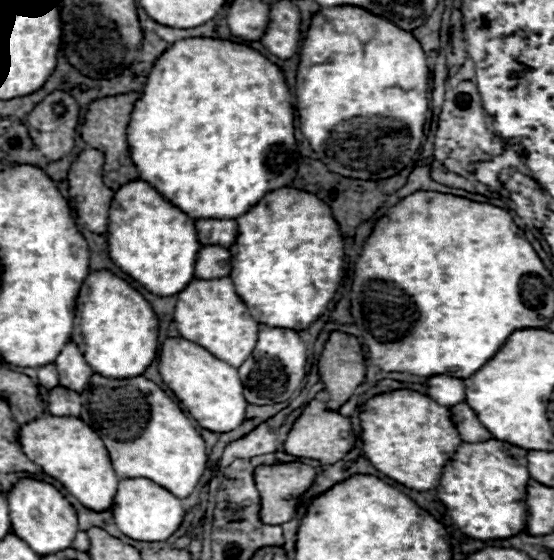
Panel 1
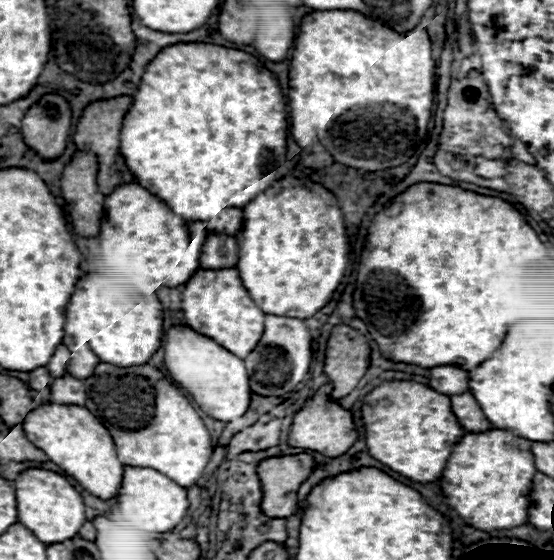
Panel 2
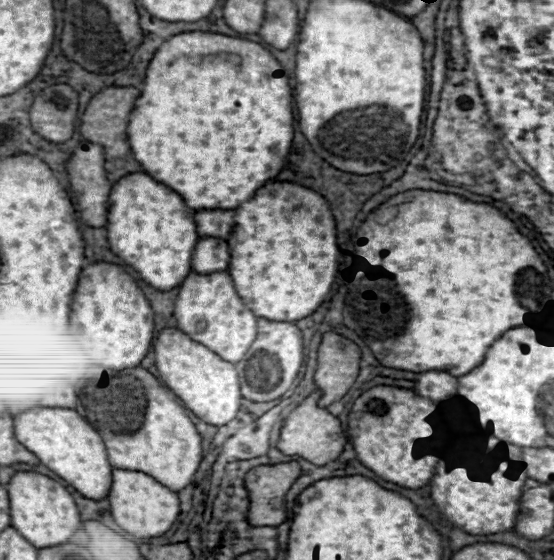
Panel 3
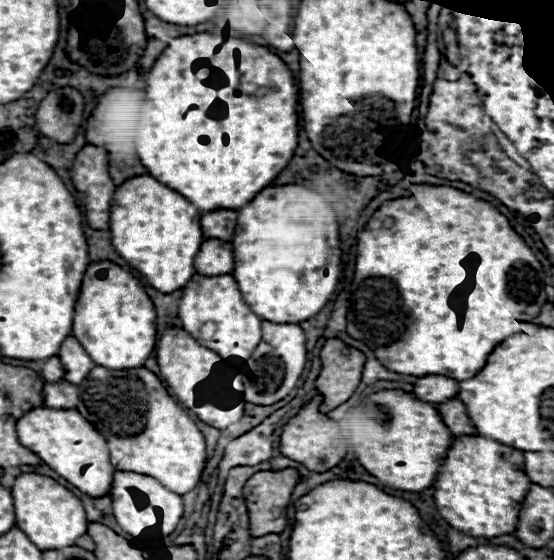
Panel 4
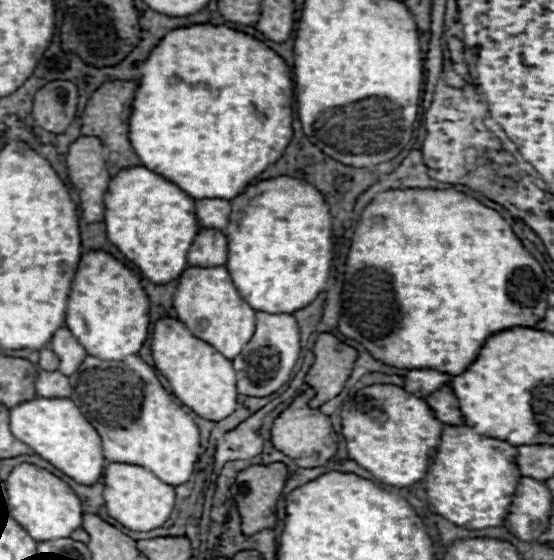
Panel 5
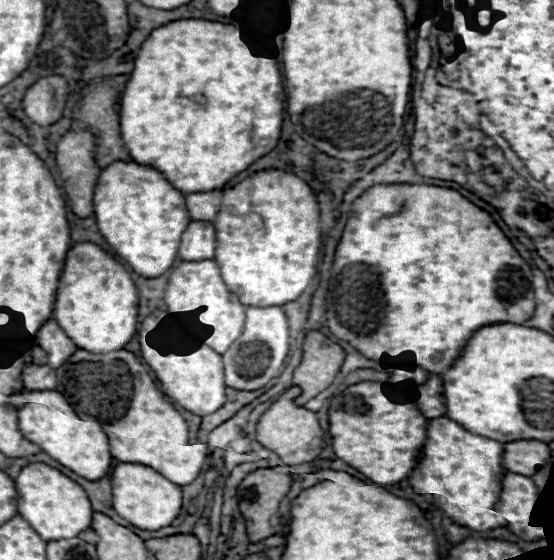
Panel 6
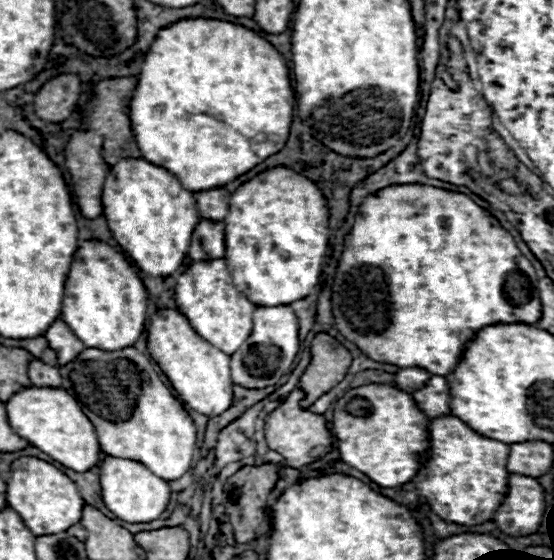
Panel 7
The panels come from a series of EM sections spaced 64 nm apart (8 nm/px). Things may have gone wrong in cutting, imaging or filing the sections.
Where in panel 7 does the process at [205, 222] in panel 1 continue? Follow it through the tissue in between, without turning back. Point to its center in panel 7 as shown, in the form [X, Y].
[214, 204]

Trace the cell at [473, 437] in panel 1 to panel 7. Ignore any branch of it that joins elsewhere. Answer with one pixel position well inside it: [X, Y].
[435, 399]

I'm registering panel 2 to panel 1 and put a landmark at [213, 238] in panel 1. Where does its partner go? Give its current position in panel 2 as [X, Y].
[220, 231]

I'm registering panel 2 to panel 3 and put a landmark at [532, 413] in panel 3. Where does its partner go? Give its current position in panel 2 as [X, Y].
[539, 406]

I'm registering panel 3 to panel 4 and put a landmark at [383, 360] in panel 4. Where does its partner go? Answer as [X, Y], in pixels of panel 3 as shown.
[378, 354]

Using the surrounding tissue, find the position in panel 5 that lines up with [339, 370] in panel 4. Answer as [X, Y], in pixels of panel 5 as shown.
[334, 364]

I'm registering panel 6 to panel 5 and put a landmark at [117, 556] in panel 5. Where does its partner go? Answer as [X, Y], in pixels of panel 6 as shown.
[127, 559]

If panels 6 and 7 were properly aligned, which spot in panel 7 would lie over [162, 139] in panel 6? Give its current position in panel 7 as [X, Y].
[172, 142]

